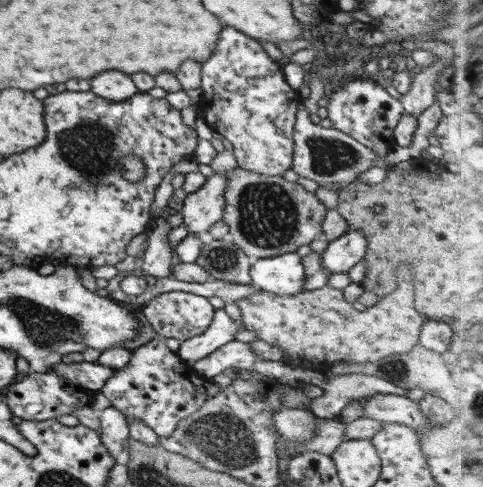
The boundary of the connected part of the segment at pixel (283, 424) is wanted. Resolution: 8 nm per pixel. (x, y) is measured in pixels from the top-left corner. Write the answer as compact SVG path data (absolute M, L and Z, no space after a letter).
M277 408L272 418L280 437L291 440L294 444L304 444L314 436L316 430L314 410Z

